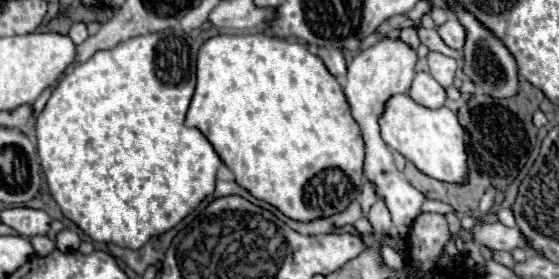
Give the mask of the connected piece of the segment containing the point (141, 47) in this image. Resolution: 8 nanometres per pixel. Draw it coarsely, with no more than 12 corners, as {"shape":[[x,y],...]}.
{"shape":[[135,36],[37,116],[61,212],[139,250],[215,190],[199,42]]}

